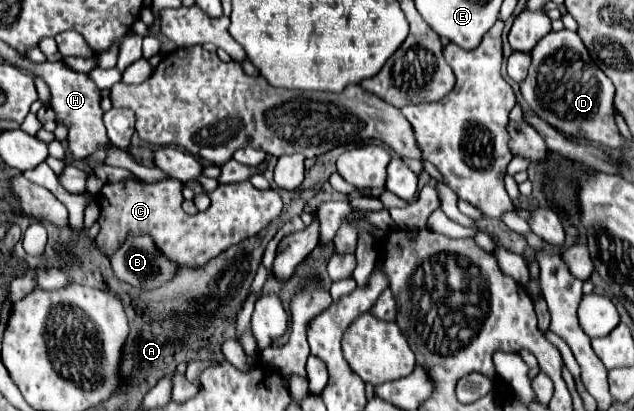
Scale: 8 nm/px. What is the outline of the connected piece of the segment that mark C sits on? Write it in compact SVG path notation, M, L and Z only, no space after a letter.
M126 179L118 183L106 183L98 193L100 233L94 239L96 249L110 257L114 251L118 251L126 237L150 235L156 249L168 261L176 261L180 267L196 269L224 253L230 245L236 245L260 233L264 227L268 227L270 221L280 215L284 207L280 195L274 189L262 191L246 181L218 185L218 189L210 193L212 205L206 211L188 215L180 207L180 187L182 183L178 179L166 179L158 183L138 183L134 179Z

